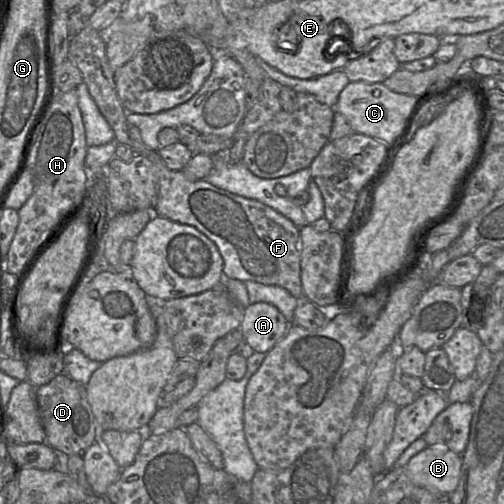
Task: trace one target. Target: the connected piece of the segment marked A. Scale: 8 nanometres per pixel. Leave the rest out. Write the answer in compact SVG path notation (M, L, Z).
M258 302L243 310L240 330L255 352L266 354L284 337L290 325L274 305Z

